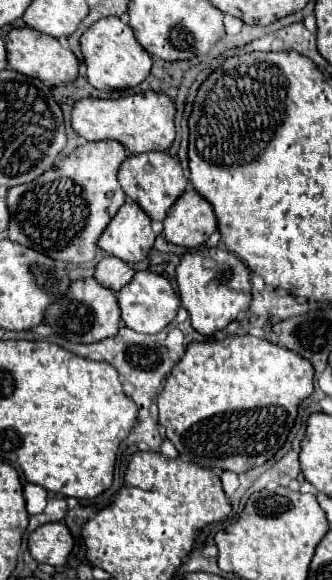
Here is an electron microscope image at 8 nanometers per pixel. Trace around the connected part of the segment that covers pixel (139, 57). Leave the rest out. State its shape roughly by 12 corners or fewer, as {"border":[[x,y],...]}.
{"border":[[117,16],[81,36],[97,90],[141,84],[153,66]]}

